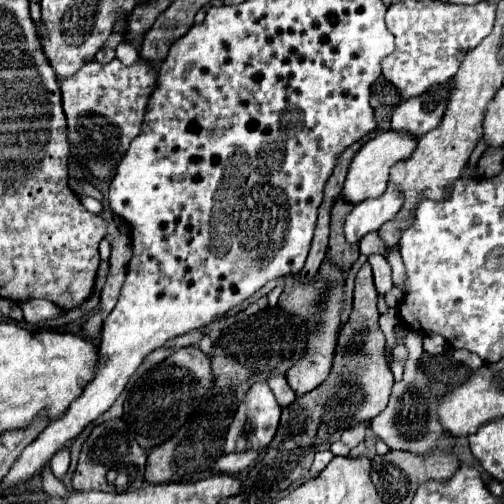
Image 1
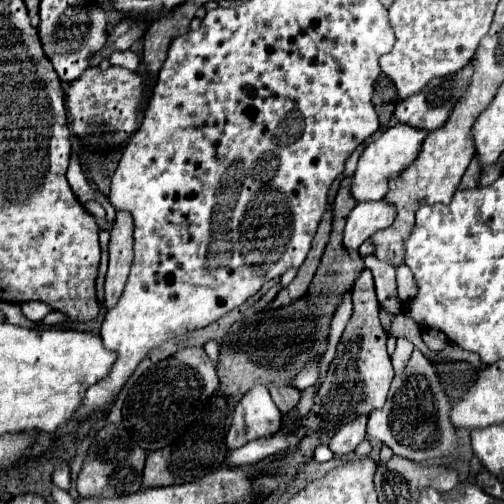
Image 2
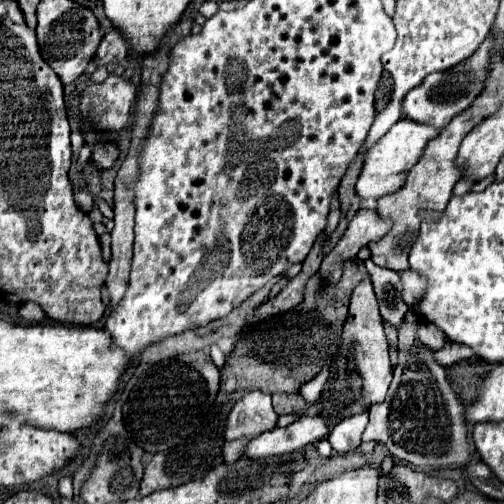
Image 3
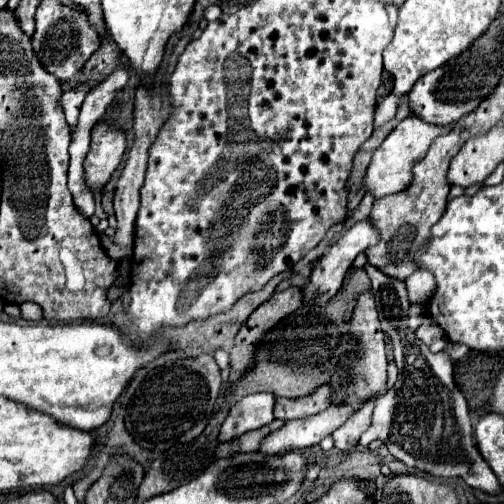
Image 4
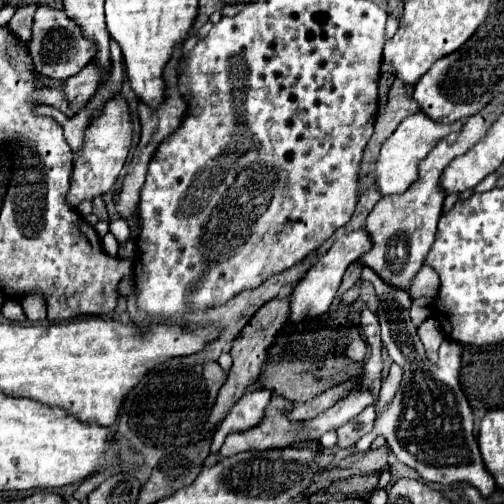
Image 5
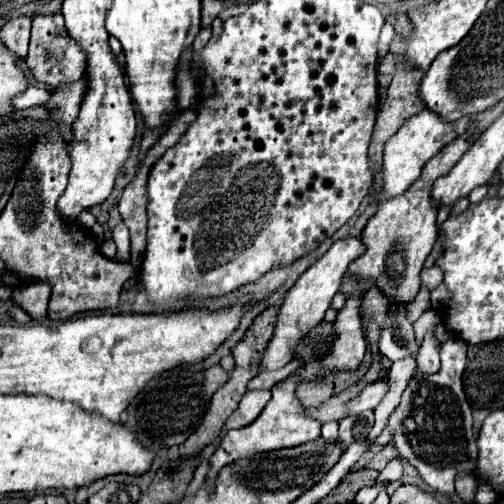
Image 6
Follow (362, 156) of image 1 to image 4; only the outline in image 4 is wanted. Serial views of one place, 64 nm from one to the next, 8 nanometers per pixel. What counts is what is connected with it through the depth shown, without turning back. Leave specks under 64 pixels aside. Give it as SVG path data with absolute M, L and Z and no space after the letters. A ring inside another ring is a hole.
M408 116L404 118L386 138L384 142L376 148L376 152L372 154L370 166L366 170L366 176L362 180L362 186L368 194L372 194L374 198L382 198L386 194L396 194L402 192L410 180L412 180L412 166L422 160L426 156L428 146L432 144L432 140L436 140L436 136L446 134L450 128L440 128L434 124L428 124L416 116Z

